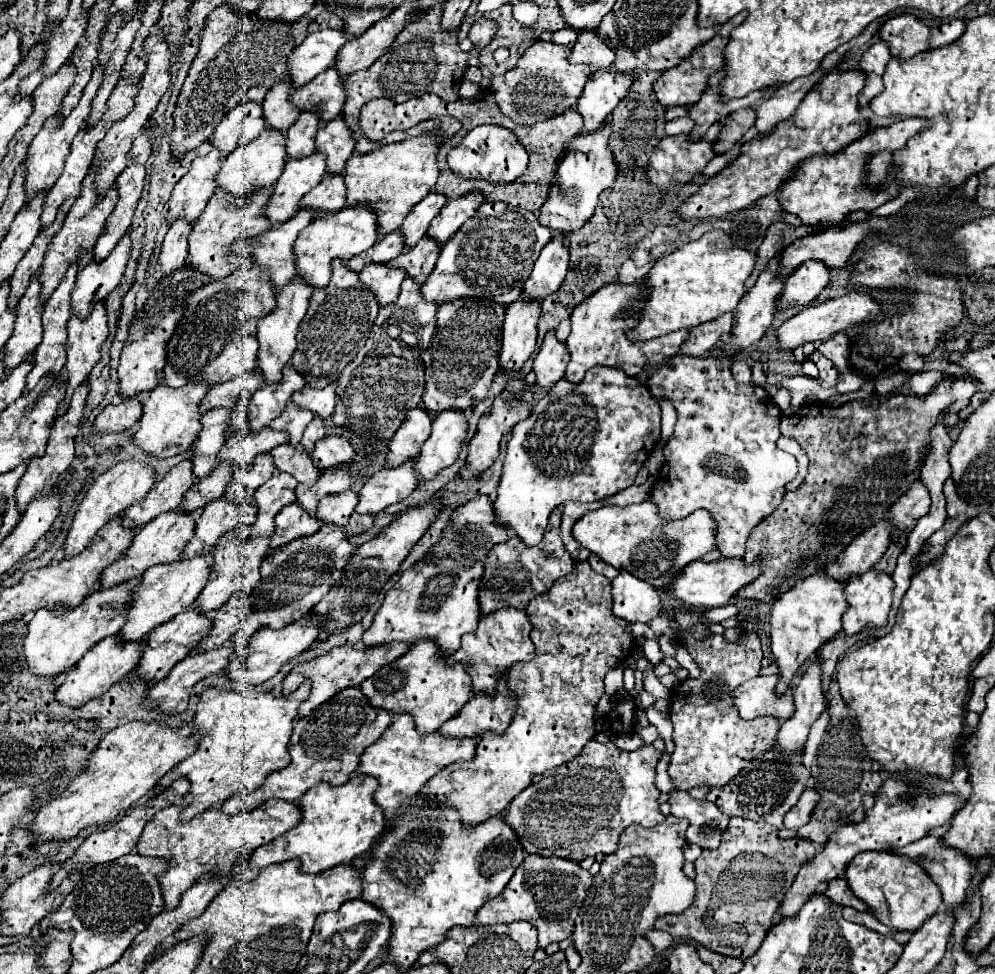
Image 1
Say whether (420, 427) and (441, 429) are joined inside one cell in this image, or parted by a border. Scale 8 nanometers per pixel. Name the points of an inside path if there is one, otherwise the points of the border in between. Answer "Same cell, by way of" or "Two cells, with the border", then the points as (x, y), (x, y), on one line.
Two cells, with the border (415, 459), (420, 454), (420, 451), (422, 450), (422, 445), (424, 445), (426, 439), (430, 437), (433, 420)

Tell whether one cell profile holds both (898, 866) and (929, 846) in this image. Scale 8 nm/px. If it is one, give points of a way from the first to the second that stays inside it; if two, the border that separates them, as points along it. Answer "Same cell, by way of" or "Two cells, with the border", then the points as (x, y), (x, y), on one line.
Two cells, with the border (887, 850), (887, 852), (896, 855), (917, 859), (918, 863), (928, 874), (928, 877), (932, 878), (932, 881), (934, 881), (938, 888)

